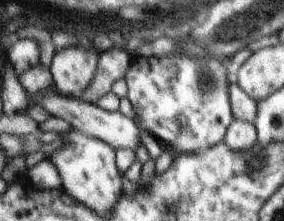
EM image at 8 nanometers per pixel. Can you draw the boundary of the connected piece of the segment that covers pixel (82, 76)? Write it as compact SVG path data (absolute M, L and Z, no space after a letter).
M85 46L69 47L54 55L51 72L54 88L66 97L78 97L94 82L100 54Z

